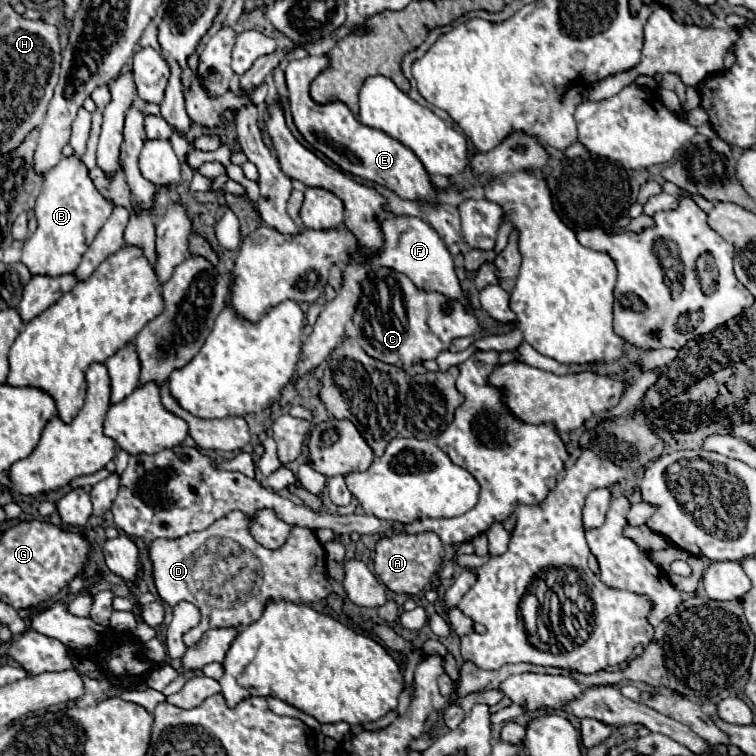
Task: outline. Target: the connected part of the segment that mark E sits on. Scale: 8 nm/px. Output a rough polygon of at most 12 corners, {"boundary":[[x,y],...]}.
{"boundary":[[330,58],[286,68],[290,110],[310,146],[342,172],[402,198],[434,196],[412,150],[360,124],[321,105],[310,82]]}

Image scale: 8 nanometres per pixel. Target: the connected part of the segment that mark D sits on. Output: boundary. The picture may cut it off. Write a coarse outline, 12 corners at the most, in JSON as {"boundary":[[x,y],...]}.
{"boundary":[[232,511],[202,532],[150,546],[168,604],[206,622],[256,622],[270,598],[328,598],[326,552],[310,528],[280,550]]}

